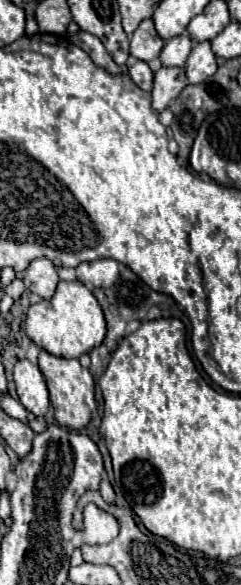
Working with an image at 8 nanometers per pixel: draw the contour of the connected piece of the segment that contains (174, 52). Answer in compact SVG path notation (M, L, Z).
M182 34L178 38L170 38L170 42L164 42L160 62L162 62L162 66L168 66L168 68L184 66L190 50L192 50L192 42L190 42L188 34Z

